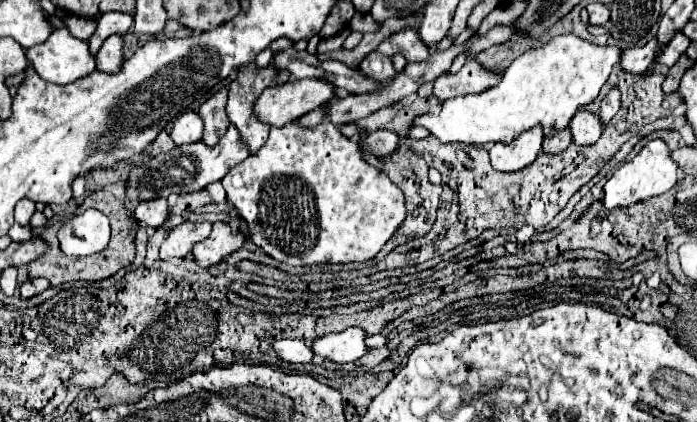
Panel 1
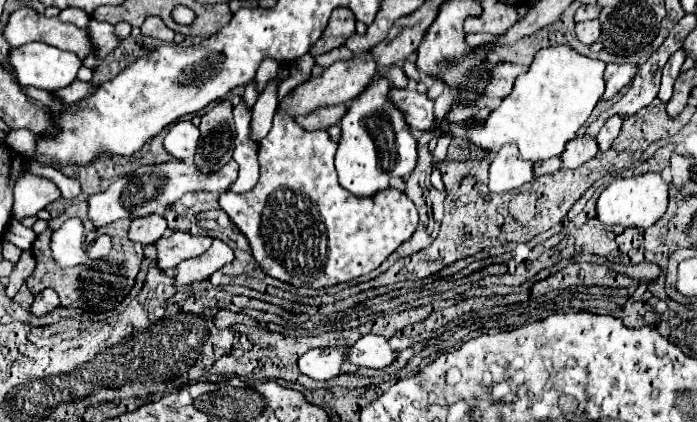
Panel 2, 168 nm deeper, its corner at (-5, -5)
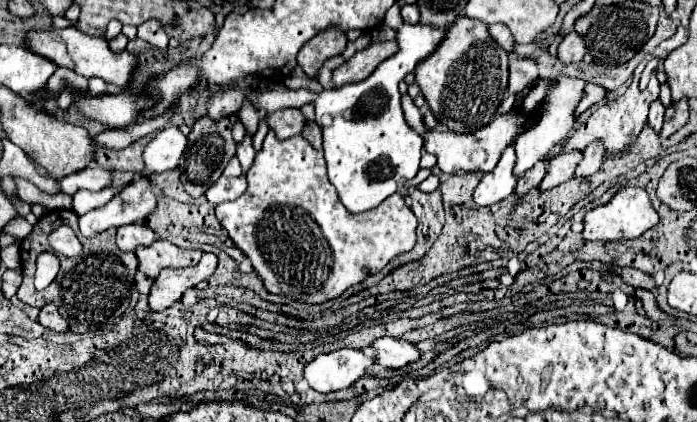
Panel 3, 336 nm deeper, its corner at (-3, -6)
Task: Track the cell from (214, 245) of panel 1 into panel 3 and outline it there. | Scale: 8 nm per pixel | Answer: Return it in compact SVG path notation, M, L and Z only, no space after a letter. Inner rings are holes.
M202 254L202 260L194 268L180 268L172 270L166 268L160 272L160 276L154 280L150 294L148 294L148 306L152 312L162 312L170 308L176 300L182 298L182 294L188 288L194 288L198 282L208 280L216 270L218 258L214 254Z

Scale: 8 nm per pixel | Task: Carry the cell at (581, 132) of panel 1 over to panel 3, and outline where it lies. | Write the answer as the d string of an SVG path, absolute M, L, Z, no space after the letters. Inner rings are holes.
M568 152L558 154L548 162L548 172L540 184L540 190L550 190L566 180L572 178L574 168L578 166L578 160L582 160L582 152Z

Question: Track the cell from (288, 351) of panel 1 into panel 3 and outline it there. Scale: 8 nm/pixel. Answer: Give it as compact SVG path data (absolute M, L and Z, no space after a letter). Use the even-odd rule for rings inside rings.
M344 348L330 354L320 354L306 366L306 380L316 392L328 394L350 388L362 376L368 376L374 366L374 356L362 350Z

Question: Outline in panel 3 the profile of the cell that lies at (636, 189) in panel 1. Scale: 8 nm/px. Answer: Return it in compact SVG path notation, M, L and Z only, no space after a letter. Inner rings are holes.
M624 188L608 204L590 210L584 218L584 240L590 242L614 242L614 240L632 240L642 236L646 230L658 224L658 214L652 208L652 202L644 188Z

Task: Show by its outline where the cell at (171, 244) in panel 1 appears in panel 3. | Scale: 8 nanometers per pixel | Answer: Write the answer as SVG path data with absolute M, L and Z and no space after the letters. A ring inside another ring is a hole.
M156 240L148 248L134 250L138 258L138 270L144 272L148 278L156 278L162 268L186 268L200 262L202 252L198 250L182 250L166 240Z

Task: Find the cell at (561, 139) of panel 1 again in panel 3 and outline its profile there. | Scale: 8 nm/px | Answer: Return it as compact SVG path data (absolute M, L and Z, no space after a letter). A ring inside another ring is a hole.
M546 160L534 164L534 168L530 168L530 170L518 180L514 194L516 194L516 196L524 196L524 194L528 194L532 188L538 188L538 184L542 182L542 178L544 178L544 174L546 174L546 166L548 166Z

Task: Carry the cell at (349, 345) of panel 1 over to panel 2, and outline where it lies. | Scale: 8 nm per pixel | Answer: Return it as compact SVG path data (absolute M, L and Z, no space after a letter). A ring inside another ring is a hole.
M364 335L346 351L346 361L358 367L382 369L396 359L396 351L390 349L388 341L380 335Z

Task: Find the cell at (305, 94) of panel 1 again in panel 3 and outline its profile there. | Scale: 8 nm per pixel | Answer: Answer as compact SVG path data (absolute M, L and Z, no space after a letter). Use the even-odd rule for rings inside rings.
M396 40L370 44L366 50L356 52L350 60L346 60L340 68L334 70L334 86L342 86L342 84L348 84L348 82L364 80L366 76L370 76L370 72L374 72L374 68L380 62L384 62L386 58L390 58L396 52L398 52Z

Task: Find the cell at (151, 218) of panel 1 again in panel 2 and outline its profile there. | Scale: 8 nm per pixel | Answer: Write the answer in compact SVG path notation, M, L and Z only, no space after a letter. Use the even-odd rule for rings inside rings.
M148 215L134 219L130 225L130 239L142 245L156 243L166 231L166 219L162 215Z

